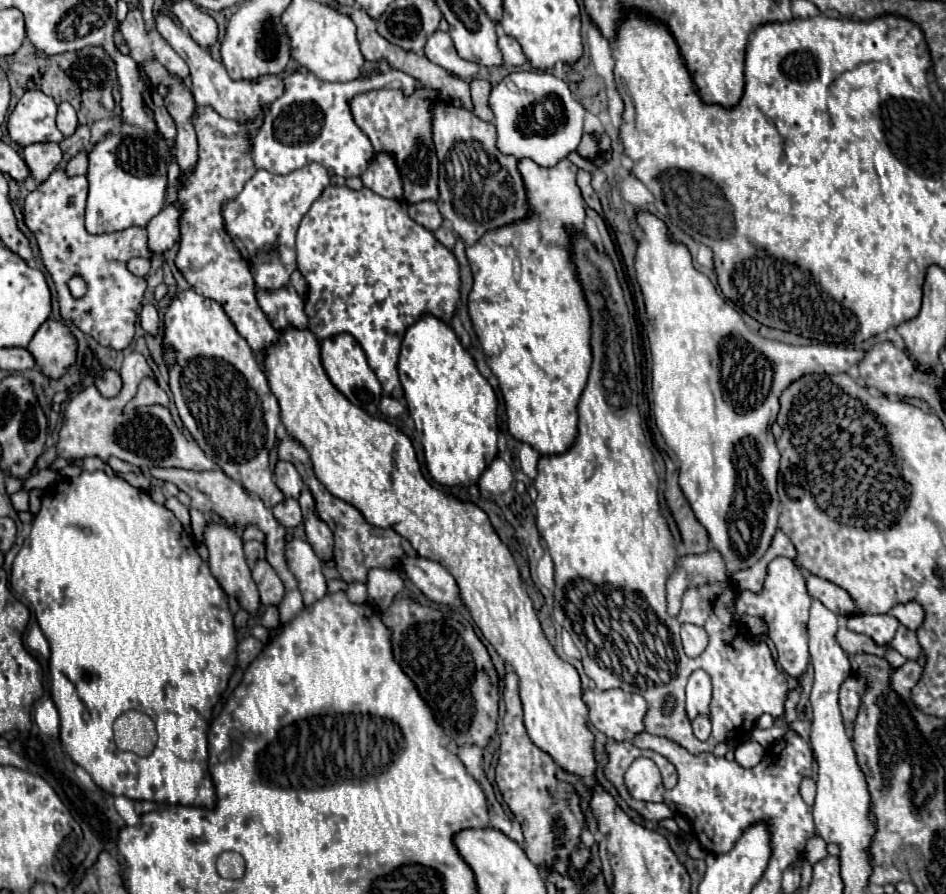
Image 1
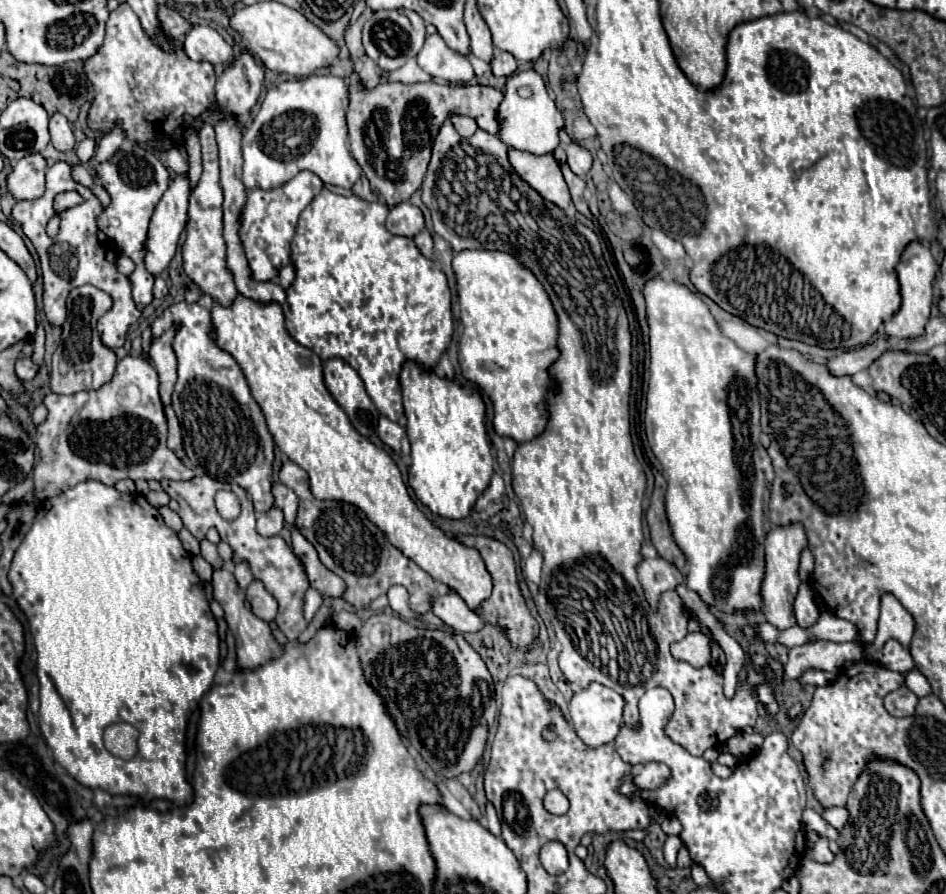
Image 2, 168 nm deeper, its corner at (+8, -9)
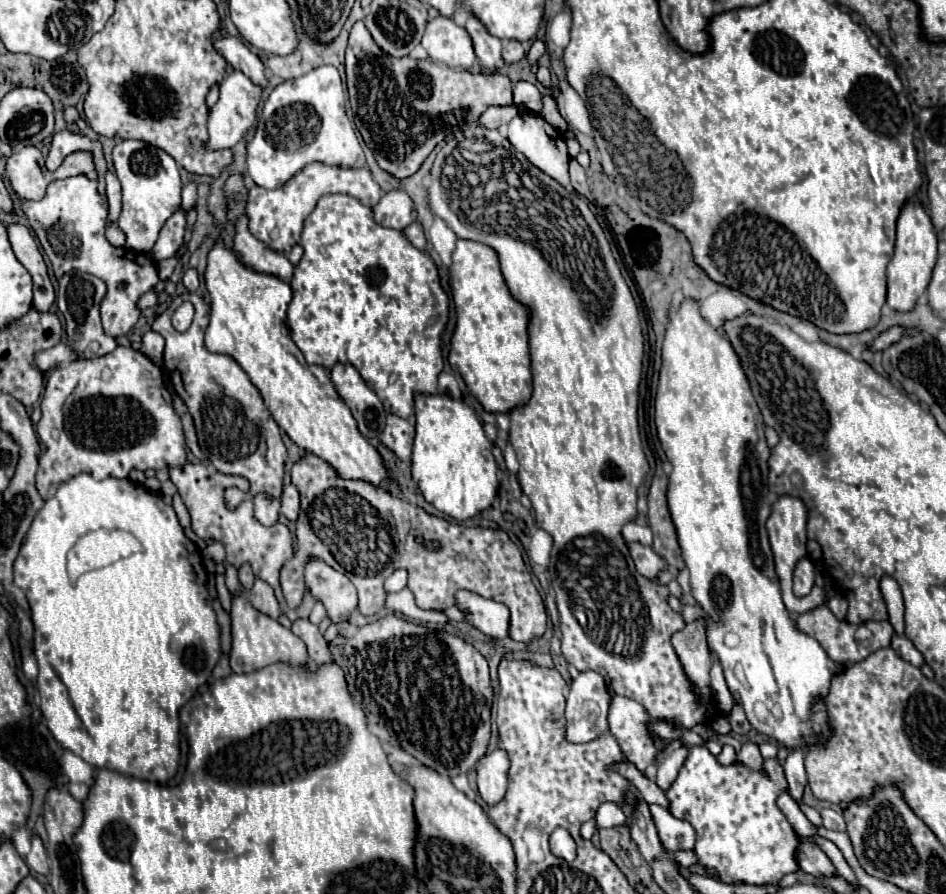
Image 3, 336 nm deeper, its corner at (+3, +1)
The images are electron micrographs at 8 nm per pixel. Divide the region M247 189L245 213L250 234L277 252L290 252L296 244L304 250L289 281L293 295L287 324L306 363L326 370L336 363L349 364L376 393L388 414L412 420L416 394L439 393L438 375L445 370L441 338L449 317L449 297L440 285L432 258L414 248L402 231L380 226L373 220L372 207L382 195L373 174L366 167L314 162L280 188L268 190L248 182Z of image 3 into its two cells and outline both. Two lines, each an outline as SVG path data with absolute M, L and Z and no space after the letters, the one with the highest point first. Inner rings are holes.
M314 162L304 167L299 174L288 180L284 186L268 190L253 182L248 182L246 201L246 217L250 234L257 240L277 252L287 253L300 243L300 237L306 218L315 210L317 202L328 194L346 194L359 200L364 206L373 207L378 204L382 191L374 181L368 168L351 168L346 166L330 166L323 162Z
M337 193L322 196L322 199L317 202L315 210L306 218L299 244L302 246L304 253L298 264L295 264L292 279L289 281L293 295L287 309L287 324L291 338L304 354L306 363L318 365L318 367L326 368L326 370L331 370L336 363L349 364L350 367L355 368L355 371L358 371L367 386L376 393L388 414L395 414L400 418L412 420L414 418L414 398L416 394L438 394L438 375L445 370L441 338L447 325L450 305L449 297L440 285L439 271L432 262L432 258L423 250L414 248L408 242L408 239L403 236L402 231L386 228L376 223L373 220L372 207L364 206L353 196Z

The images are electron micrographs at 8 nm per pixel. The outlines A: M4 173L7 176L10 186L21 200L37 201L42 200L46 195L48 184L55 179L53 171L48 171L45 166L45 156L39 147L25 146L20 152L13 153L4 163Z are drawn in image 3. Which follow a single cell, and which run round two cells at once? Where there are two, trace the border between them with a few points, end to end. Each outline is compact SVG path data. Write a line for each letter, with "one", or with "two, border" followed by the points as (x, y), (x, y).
A: one

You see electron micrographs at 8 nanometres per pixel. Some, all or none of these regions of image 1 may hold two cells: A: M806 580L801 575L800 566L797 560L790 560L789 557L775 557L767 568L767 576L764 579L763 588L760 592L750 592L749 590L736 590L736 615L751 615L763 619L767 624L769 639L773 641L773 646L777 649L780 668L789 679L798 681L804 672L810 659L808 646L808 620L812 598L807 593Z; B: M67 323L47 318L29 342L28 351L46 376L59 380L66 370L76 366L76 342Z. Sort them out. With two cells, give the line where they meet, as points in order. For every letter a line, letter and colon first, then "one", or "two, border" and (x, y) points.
A: one
B: one

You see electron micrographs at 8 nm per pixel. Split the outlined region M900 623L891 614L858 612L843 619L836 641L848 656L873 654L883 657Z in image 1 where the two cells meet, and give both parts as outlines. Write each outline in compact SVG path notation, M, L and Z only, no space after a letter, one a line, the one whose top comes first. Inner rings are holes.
M858 612L848 615L842 624L850 631L862 633L873 639L878 647L889 647L890 641L900 625L897 618L891 614L866 614Z
M841 624L836 633L836 641L848 656L873 654L883 657L887 648L886 646L878 647L878 645L875 645L873 642L873 639L867 637L867 635L850 631L843 624Z

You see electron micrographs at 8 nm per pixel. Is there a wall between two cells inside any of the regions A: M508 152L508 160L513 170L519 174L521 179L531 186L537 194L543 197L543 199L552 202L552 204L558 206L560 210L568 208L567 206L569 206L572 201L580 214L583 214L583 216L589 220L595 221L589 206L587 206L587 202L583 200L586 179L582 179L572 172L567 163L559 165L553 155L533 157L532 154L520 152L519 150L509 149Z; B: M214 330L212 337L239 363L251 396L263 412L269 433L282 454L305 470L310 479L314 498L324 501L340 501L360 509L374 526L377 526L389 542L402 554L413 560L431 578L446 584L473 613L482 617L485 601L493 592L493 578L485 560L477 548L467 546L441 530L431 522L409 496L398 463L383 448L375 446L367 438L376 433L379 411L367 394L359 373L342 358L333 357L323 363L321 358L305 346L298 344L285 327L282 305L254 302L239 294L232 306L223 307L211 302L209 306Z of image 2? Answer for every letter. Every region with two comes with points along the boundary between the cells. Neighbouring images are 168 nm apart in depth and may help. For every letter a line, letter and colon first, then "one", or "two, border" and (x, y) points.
A: two, border (561, 165), (563, 179), (572, 200)
B: two, border (324, 363), (322, 365), (322, 378), (326, 389), (350, 423), (367, 437)

